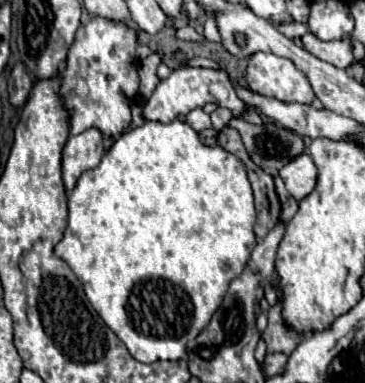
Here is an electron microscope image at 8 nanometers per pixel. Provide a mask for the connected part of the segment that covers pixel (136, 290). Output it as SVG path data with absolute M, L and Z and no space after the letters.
M175 119L171 123L159 123L159 121L147 121L141 127L131 127L127 129L113 145L111 149L103 155L101 163L85 171L73 191L69 191L69 225L63 233L63 239L55 245L53 255L63 259L75 277L81 281L83 291L87 299L91 301L93 309L101 315L101 319L113 329L113 333L127 345L129 353L141 361L141 363L153 363L157 359L185 359L185 345L201 329L209 323L209 317L213 315L213 309L221 305L221 297L225 295L225 289L229 287L229 281L241 273L245 267L245 261L249 261L249 255L255 247L255 233L253 233L253 223L255 223L255 205L253 205L253 191L251 183L247 179L247 169L237 157L231 153L225 153L225 149L209 147L203 145L197 131L193 131L187 123Z

